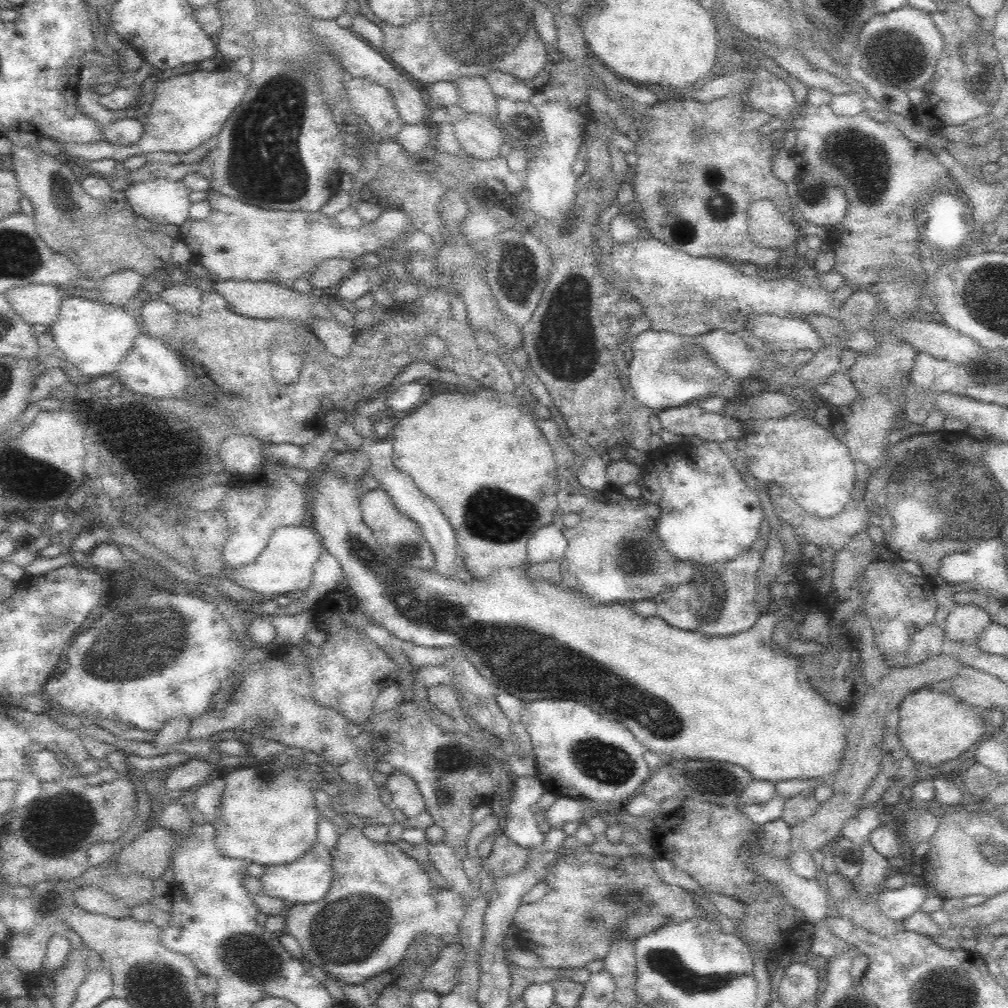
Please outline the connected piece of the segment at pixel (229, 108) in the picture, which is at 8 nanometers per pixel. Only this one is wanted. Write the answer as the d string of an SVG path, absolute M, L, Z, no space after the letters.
M222 64L218 68L210 68L208 72L202 72L202 70L196 70L196 72L190 72L190 74L180 74L180 76L172 76L168 80L160 80L156 84L156 100L152 104L152 110L146 114L148 120L144 124L144 136L132 144L130 148L124 148L124 146L114 146L112 142L104 142L104 140L98 140L98 142L90 142L90 144L70 144L70 142L60 142L60 140L54 140L54 144L58 144L58 148L62 150L62 158L64 160L74 160L74 158L82 158L82 160L102 160L102 158L112 158L112 160L118 160L118 162L126 162L130 156L146 156L146 154L152 154L152 152L192 152L196 146L206 146L206 142L214 136L214 134L220 134L222 128L224 128L224 122L232 116L232 112L242 104L244 96L248 94L248 88L250 88L250 76L242 76L240 72L234 72L232 70L232 64Z

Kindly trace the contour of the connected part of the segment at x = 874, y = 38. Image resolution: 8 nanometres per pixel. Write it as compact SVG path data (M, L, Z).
M904 4L886 14L874 14L860 30L856 52L856 64L866 70L872 78L884 82L886 86L898 86L906 92L930 86L936 62L944 50L944 38L930 12L912 8Z

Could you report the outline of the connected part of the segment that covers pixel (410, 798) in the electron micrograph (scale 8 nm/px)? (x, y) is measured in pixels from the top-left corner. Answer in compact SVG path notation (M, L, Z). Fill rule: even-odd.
M396 772L390 774L388 784L384 788L392 796L392 808L402 810L402 814L406 814L408 818L414 818L420 812L426 812L426 802L422 798L416 782L410 780L408 776L396 774Z

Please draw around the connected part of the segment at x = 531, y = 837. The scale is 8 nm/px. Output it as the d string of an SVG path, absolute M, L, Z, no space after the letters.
M514 776L514 788L510 790L504 808L506 808L506 826L504 834L510 842L526 848L536 850L546 846L546 834L538 828L538 814L532 812L532 806L544 796L544 784L538 776Z

